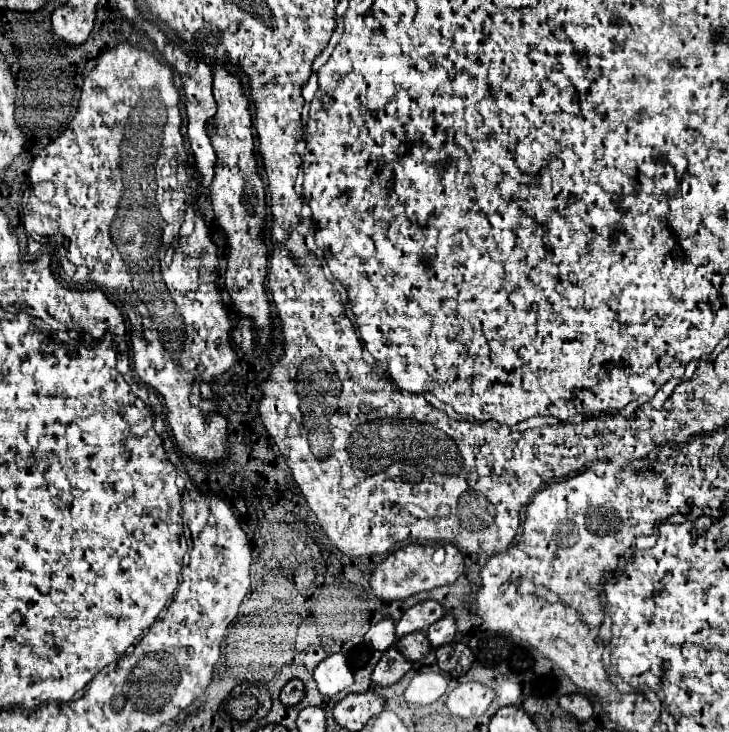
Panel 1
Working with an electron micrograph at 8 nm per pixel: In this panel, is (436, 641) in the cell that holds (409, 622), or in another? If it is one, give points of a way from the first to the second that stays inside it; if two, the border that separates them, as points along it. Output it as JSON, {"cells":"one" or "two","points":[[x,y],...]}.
{"cells":"two","points":[[426,631],[429,629],[429,626],[432,626],[433,624],[435,624],[435,622],[438,622],[441,618],[443,618],[443,616],[446,613]]}

